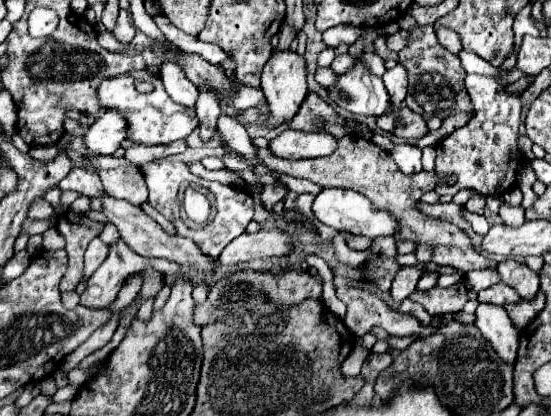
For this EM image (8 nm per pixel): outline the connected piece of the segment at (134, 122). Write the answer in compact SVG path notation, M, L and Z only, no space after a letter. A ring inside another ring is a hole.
M143 72L143 76L123 74L123 76L103 80L103 84L99 86L99 102L105 108L111 108L111 110L115 108L115 110L123 112L123 116L127 118L127 124L129 124L129 138L137 144L169 144L169 142L175 142L179 138L187 138L199 126L197 114L193 110L187 110L187 108L181 108L175 104L167 96L162 80L153 74L147 76L147 72ZM137 78L151 82L155 86L155 90L149 94L137 92L135 90Z

